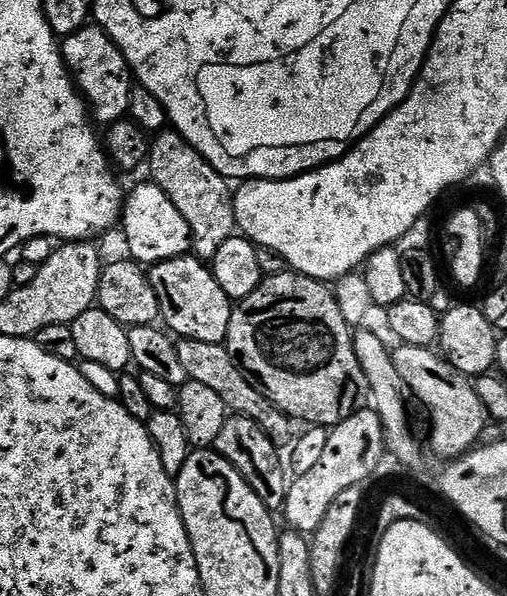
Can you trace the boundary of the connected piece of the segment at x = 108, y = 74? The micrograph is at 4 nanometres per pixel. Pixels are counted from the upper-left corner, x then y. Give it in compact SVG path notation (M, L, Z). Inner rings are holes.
M86 24L83 29L76 30L74 34L69 34L60 39L59 49L78 91L83 95L92 117L98 123L100 123L99 121L102 124L117 122L120 118L128 115L129 101L131 100L135 79L129 69L127 60L123 56L123 52L114 44L111 36L107 36L105 29L96 24Z

